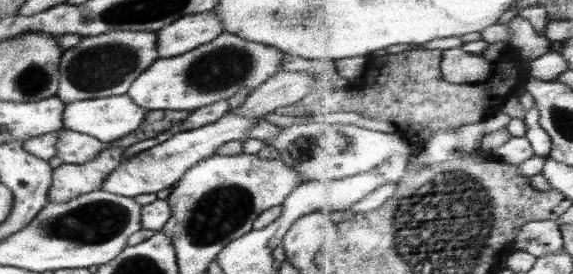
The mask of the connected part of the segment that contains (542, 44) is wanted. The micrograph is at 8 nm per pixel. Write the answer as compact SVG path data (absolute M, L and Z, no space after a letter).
M517 16L509 22L513 30L510 46L517 49L520 57L536 60L551 51L551 40L546 35L538 35L532 24L522 16Z

